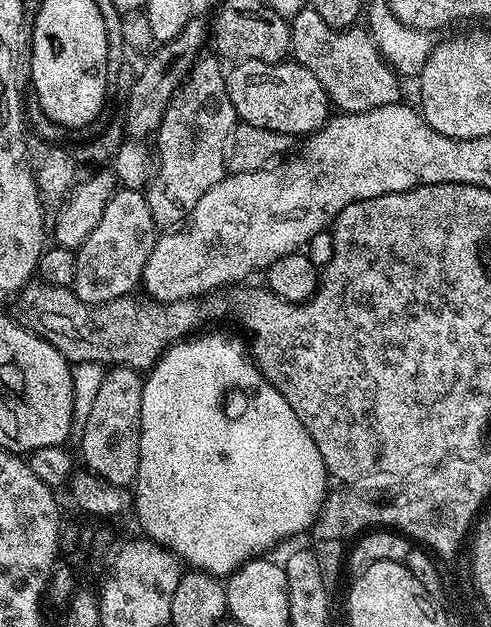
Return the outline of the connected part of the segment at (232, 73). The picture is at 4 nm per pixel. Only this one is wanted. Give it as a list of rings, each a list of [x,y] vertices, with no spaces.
[[[285,59],[278,65],[261,61],[238,61],[227,70],[228,94],[237,118],[243,124],[275,133],[307,135],[315,132],[330,116],[330,96],[306,67]]]

